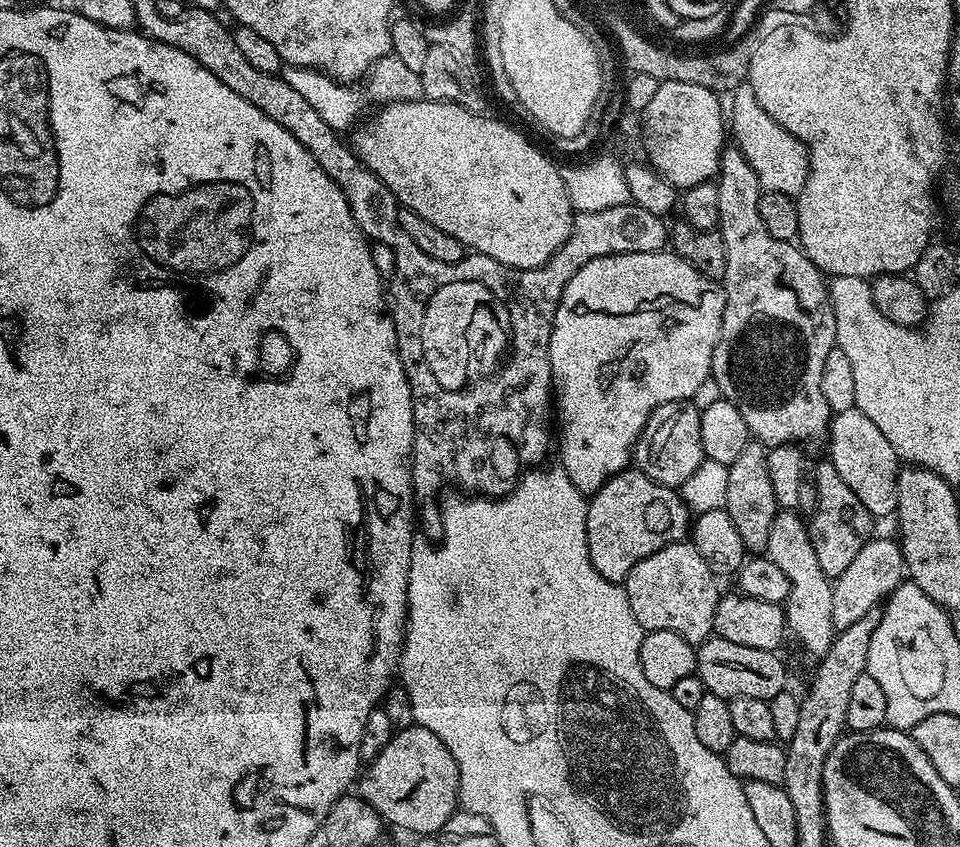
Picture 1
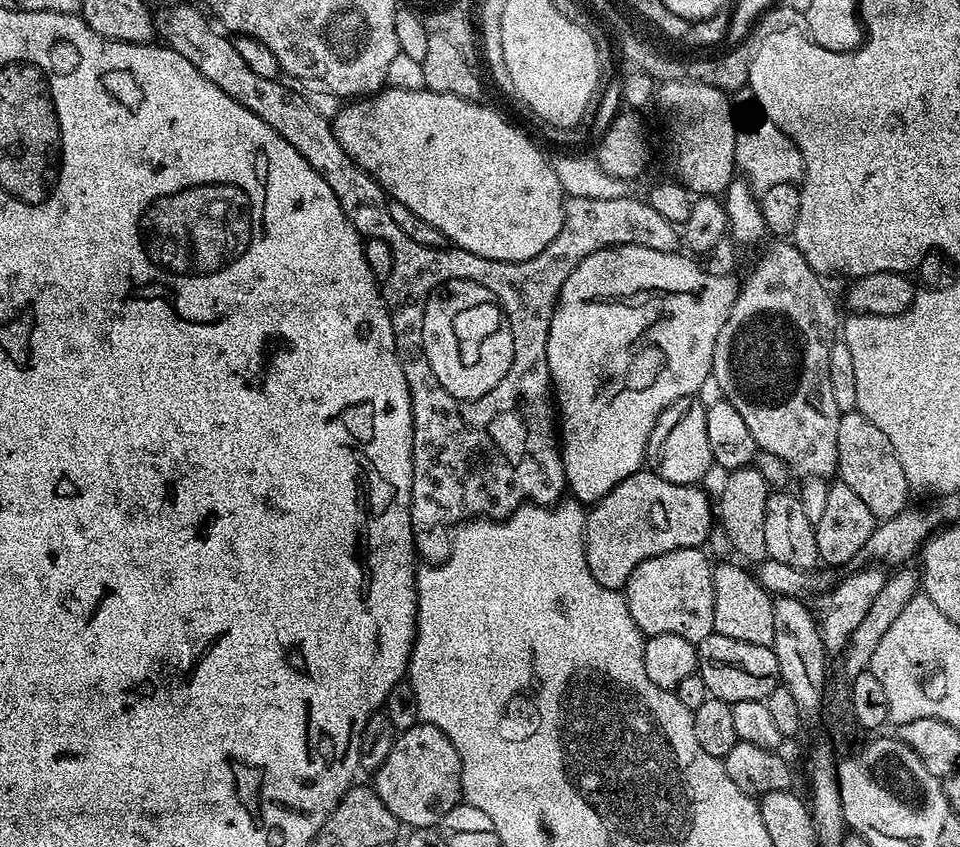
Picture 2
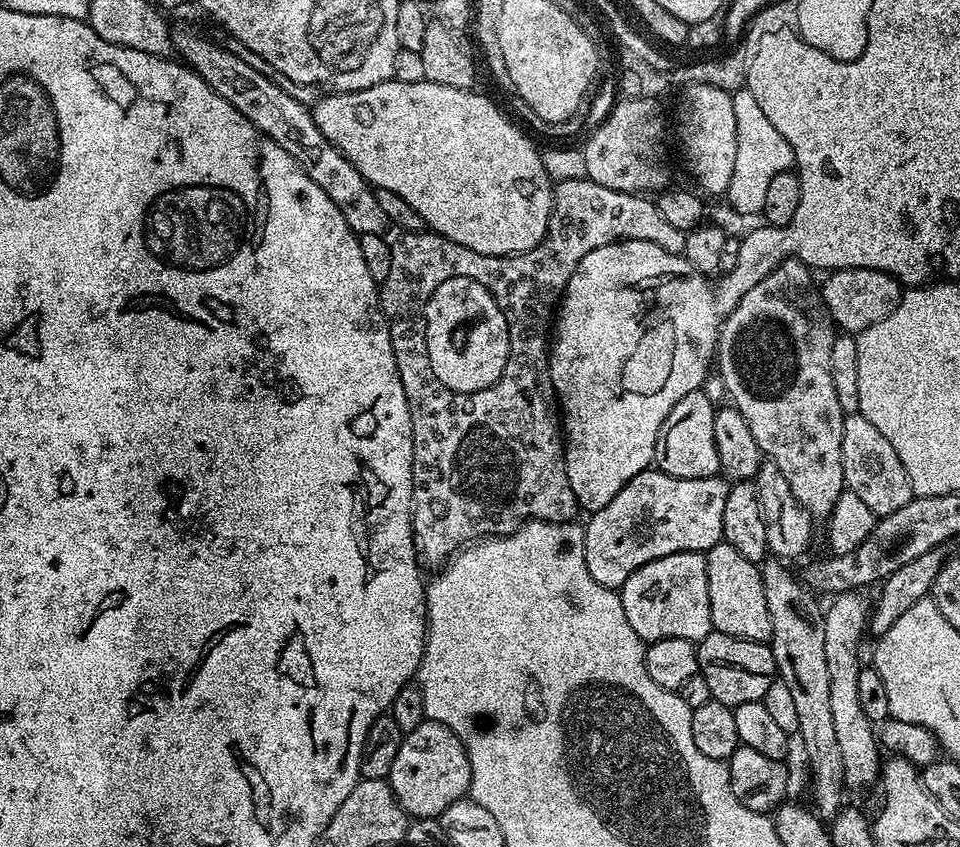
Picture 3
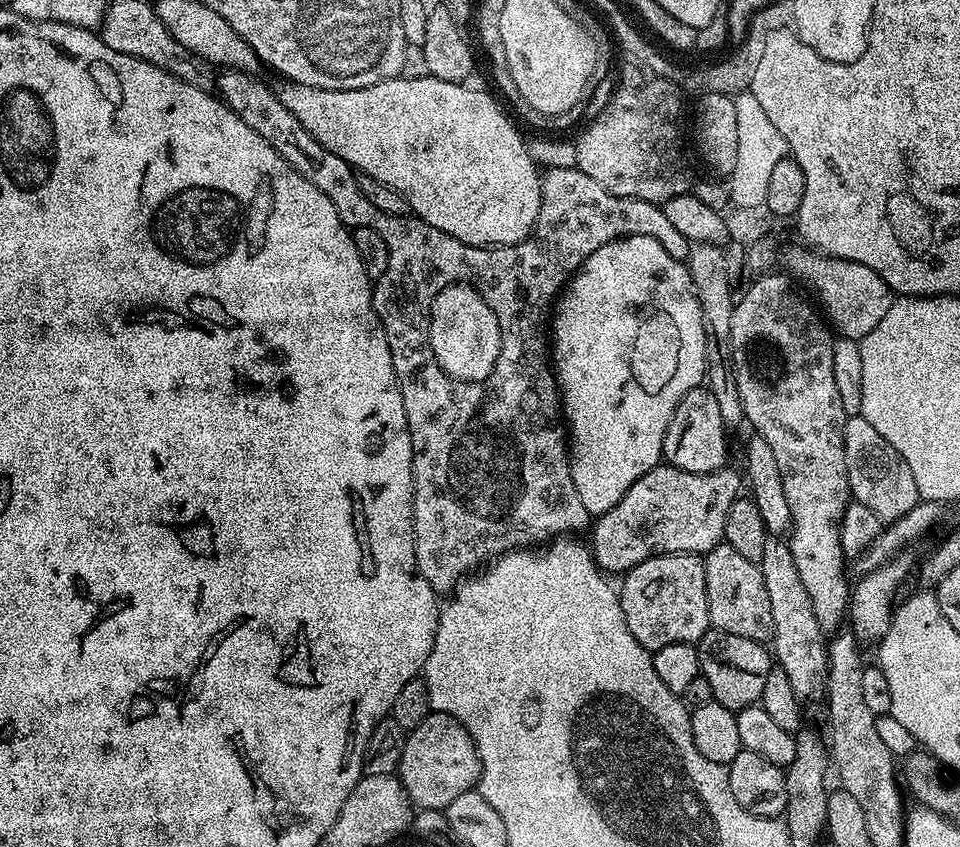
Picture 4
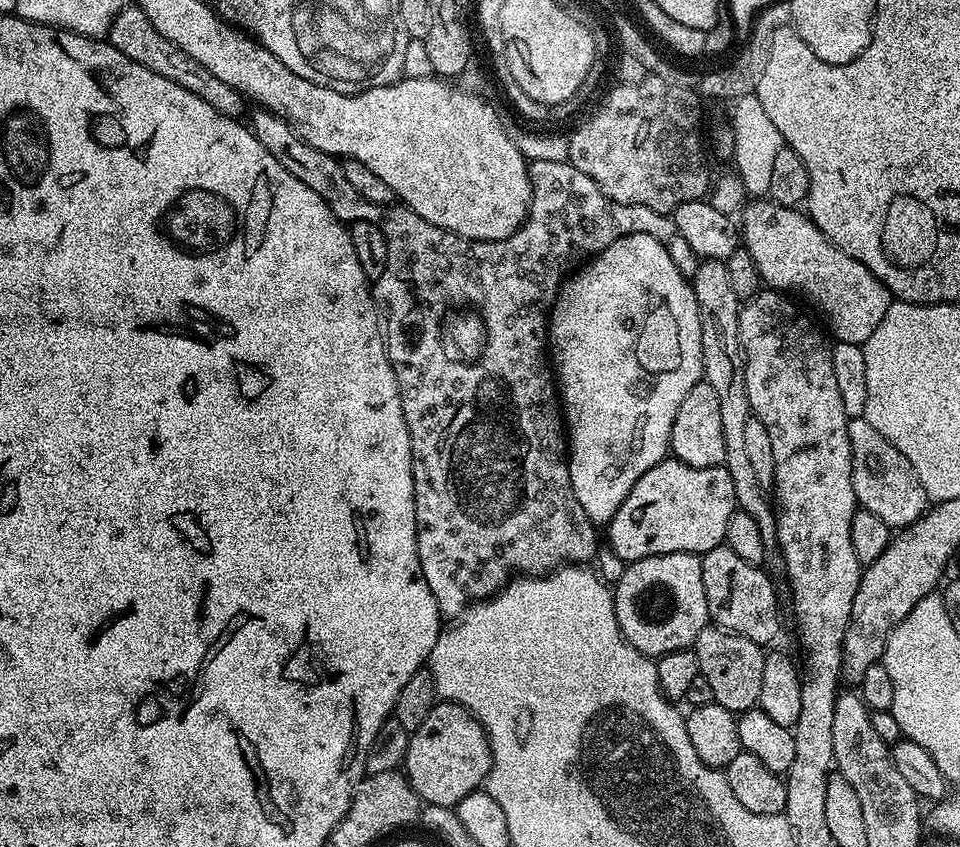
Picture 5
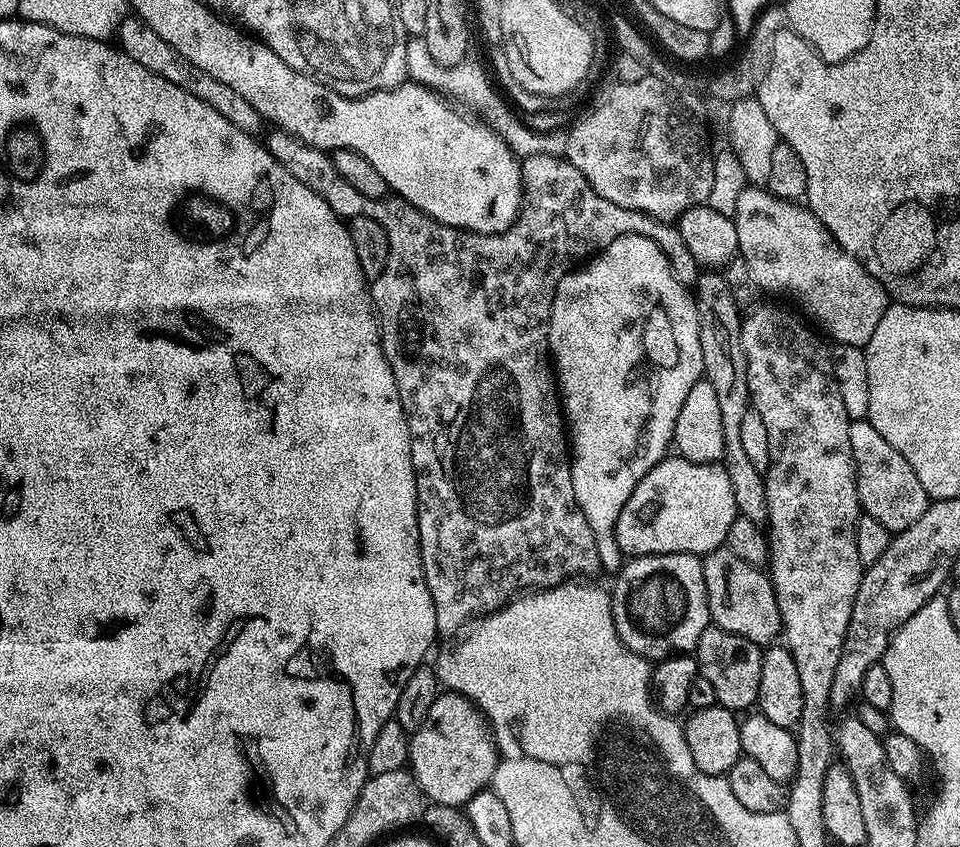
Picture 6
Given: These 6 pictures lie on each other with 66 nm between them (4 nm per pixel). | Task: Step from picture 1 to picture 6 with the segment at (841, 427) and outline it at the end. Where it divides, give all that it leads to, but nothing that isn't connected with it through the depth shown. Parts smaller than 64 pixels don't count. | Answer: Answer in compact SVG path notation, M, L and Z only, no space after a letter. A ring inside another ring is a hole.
M854 420L850 423L850 450L852 461L856 467L856 485L860 507L870 518L878 518L882 526L890 533L906 530L906 526L918 522L930 503L926 490L922 490L922 482L918 482L918 474L914 474L914 466L874 430L867 420Z

